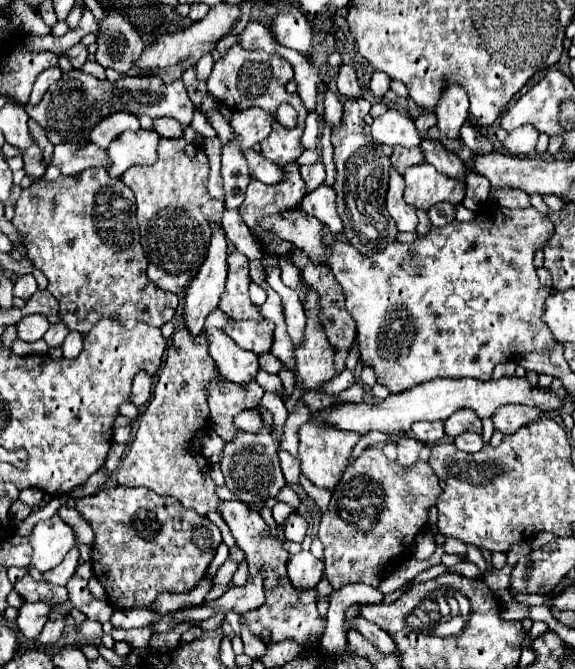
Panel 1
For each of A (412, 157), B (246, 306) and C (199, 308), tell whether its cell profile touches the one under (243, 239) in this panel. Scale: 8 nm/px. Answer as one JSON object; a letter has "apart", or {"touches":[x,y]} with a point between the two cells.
{"A":"apart","B":{"touches":[243,253]},"C":{"touches":[223,230]}}

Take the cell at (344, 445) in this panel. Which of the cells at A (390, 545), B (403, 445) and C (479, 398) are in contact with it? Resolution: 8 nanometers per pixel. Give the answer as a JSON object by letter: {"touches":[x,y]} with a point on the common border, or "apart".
{"A":{"touches":[339,480]},"B":"apart","C":{"touches":[337,427]}}

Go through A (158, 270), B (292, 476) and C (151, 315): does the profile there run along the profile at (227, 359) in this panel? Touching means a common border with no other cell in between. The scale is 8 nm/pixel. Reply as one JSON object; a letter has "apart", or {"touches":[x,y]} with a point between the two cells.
{"A":"apart","B":"apart","C":"apart"}

